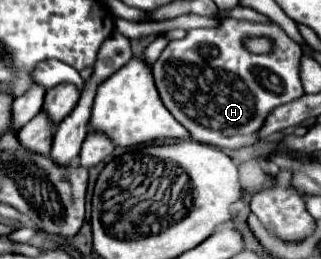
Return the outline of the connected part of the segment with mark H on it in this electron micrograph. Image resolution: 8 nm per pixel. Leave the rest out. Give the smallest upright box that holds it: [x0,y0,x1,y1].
[154,18,304,148]

